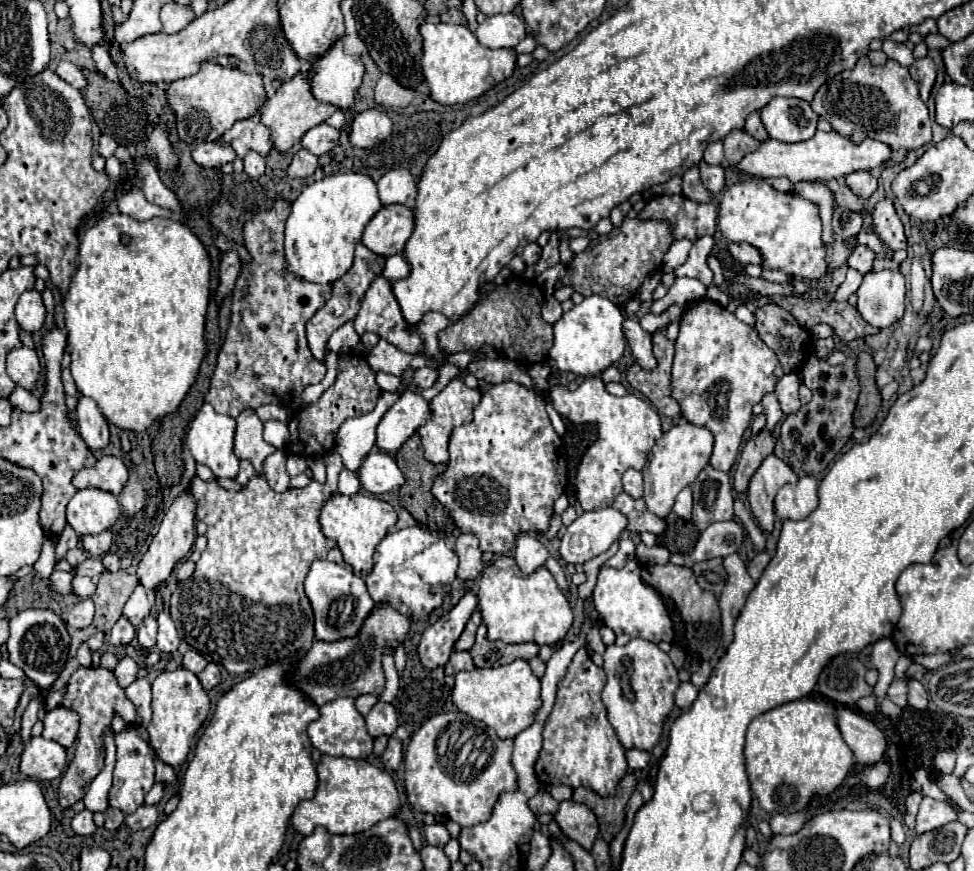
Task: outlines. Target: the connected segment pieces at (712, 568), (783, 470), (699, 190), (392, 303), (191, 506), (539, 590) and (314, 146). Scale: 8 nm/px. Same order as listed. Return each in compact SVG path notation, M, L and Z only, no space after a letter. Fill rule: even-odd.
M711 558L711 560L705 560L705 562L697 562L697 564L693 564L693 572L697 576L697 584L703 590L713 592L717 598L721 596L721 590L727 584L727 572L723 568L721 558Z
M775 454L767 456L761 464L761 468L755 472L749 484L749 504L755 520L759 522L759 528L763 532L773 530L775 522L775 494L777 490L787 484L787 482L797 482L797 474Z
M693 166L685 170L683 174L683 194L695 202L709 202L713 196L705 190L705 186L699 180L699 166Z
M377 276L375 282L365 292L365 298L361 302L361 310L359 310L357 318L355 318L355 330L359 334L363 334L363 332L375 332L377 336L381 336L383 340L387 340L389 344L393 344L399 350L409 352L409 354L423 352L425 340L421 338L421 332L415 326L407 324L407 320L403 318L403 312L401 312L401 308L397 304L397 298L391 292L391 284L383 276Z
M189 490L183 492L183 494L179 494L173 500L171 508L163 516L163 522L159 526L159 532L155 534L149 550L141 558L137 576L139 576L139 580L141 580L143 586L157 588L163 580L169 578L175 562L181 560L187 552L191 552L193 542L195 542L195 536L197 536L197 532L195 532L195 510L197 510L197 500L195 500L195 496Z
M501 556L483 570L477 600L489 640L501 640L507 644L535 642L539 646L553 646L565 638L573 624L571 606L557 588L557 582L549 570L537 568L533 574L523 576L511 556Z
M319 124L311 130L307 130L305 136L301 138L303 148L315 156L321 156L321 154L333 150L337 146L337 142L339 142L339 130L327 126L327 124Z

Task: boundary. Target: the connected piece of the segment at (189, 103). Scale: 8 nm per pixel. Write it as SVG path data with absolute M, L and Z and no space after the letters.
M215 62L201 64L199 72L167 86L167 104L175 114L175 128L183 142L201 144L221 138L237 120L251 118L267 100L259 74L223 68Z

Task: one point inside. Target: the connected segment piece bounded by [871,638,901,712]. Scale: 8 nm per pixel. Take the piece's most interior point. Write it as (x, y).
(884, 655)

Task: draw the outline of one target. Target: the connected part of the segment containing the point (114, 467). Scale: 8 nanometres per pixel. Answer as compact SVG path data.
M99 456L93 468L83 468L73 478L75 488L101 488L115 496L119 496L123 484L127 482L127 468L121 458L115 456Z

